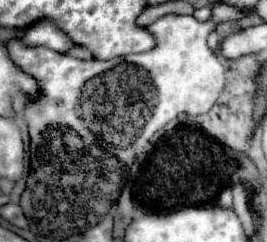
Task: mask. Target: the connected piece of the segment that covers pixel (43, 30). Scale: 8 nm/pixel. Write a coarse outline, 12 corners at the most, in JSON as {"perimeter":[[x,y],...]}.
{"perimeter":[[51,21],[35,23],[23,35],[27,47],[65,53],[73,41]]}

